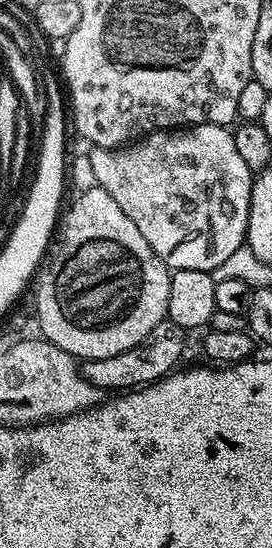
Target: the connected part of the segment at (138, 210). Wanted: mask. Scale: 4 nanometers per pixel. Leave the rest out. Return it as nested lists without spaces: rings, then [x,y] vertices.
[[[203,122],[201,126],[161,130],[115,148],[92,146],[89,151],[86,165],[95,185],[114,196],[118,208],[134,220],[146,244],[154,248],[169,270],[216,272],[239,252],[240,246],[242,250],[246,242],[254,172],[238,153],[229,127]]]

